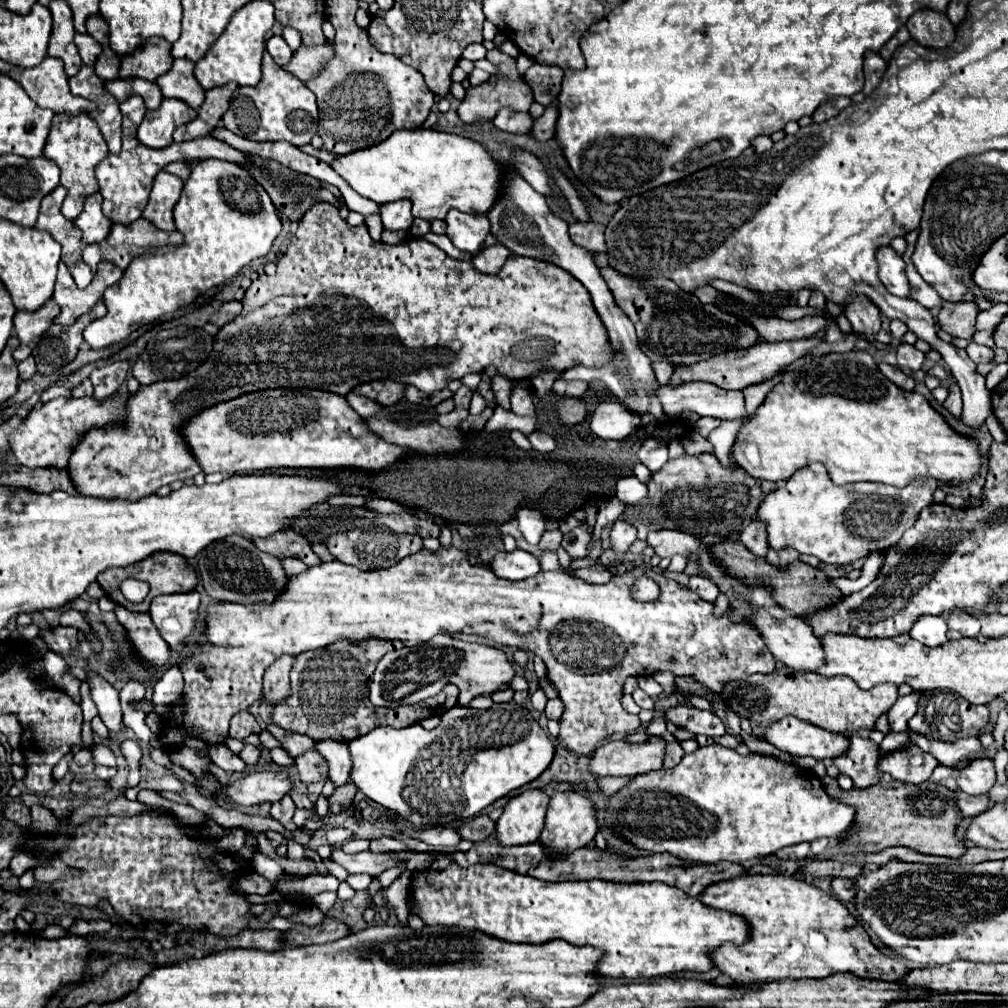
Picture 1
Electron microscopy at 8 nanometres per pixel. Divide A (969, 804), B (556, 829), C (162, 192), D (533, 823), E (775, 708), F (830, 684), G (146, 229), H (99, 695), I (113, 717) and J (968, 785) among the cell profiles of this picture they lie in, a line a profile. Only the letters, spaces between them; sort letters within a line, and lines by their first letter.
A
B
C
D
E F
G
H I
J

